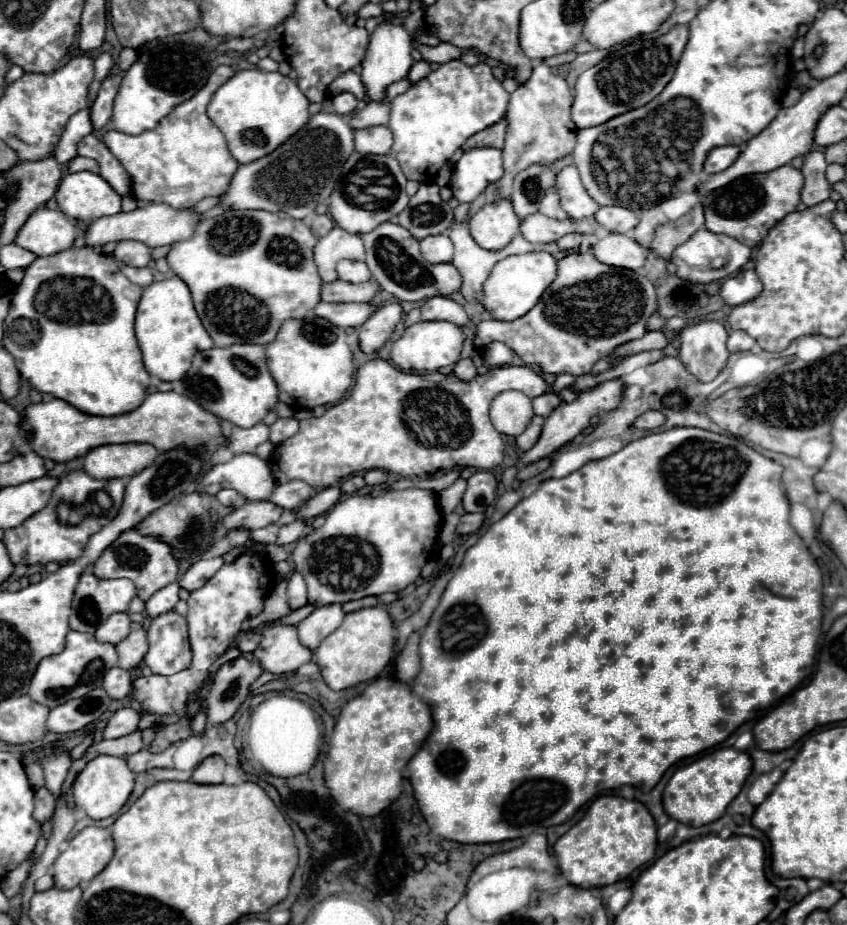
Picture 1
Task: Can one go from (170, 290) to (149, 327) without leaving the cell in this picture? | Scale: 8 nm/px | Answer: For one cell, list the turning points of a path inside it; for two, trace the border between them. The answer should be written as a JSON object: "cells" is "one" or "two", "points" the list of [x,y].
{"cells":"one","points":[[160,312]]}

